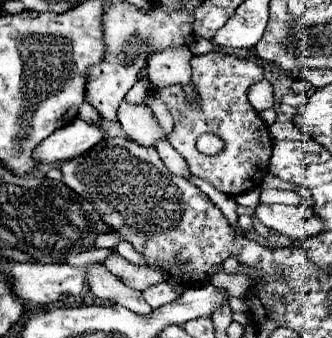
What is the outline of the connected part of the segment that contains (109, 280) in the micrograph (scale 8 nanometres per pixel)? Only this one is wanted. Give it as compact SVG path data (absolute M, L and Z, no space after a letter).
M91 270L89 272L89 288L97 298L113 300L113 302L133 310L139 316L143 316L143 314L149 316L153 312L153 308L145 302L141 292L125 286L117 276L109 274L109 270Z

